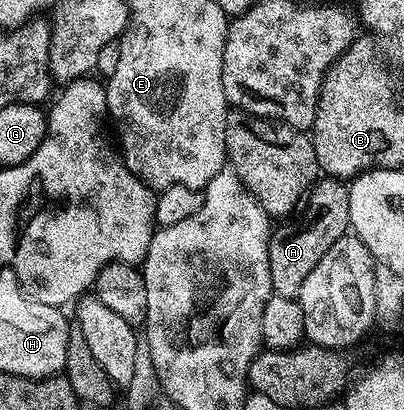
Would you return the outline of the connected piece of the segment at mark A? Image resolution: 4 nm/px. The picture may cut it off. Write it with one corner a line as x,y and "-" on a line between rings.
339,179
316,181
311,192
307,194
298,216
290,223
276,224
272,228
271,237
267,240
272,294
276,297
298,298
309,271
313,271
313,267
321,263
321,255
325,255
325,251
329,251
329,247
333,247
337,239
344,237
350,227
347,185

